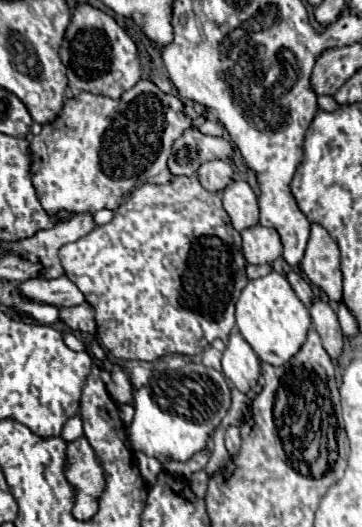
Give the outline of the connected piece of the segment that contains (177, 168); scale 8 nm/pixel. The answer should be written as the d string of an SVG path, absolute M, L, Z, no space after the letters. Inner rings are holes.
M204 116L192 120L190 128L172 144L172 154L168 158L168 168L174 176L194 176L198 166L208 158L230 158L232 144L224 138L206 136L200 132Z

